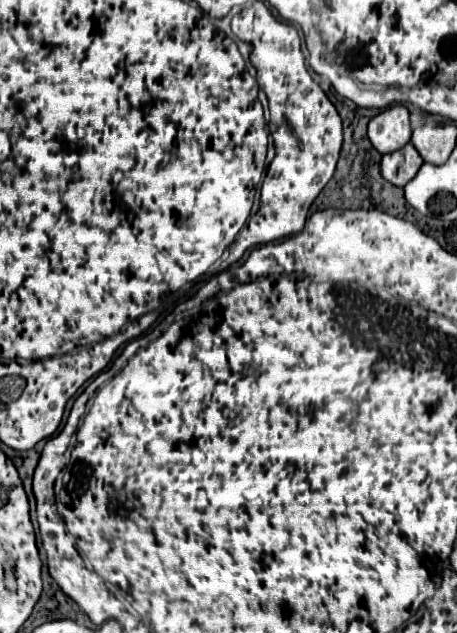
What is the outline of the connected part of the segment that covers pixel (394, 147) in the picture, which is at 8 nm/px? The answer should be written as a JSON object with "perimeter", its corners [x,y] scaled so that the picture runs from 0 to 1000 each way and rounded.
{"perimeter":[[[858,166],[810,188],[805,216],[832,245],[862,242],[897,226],[897,179],[880,166]]]}

